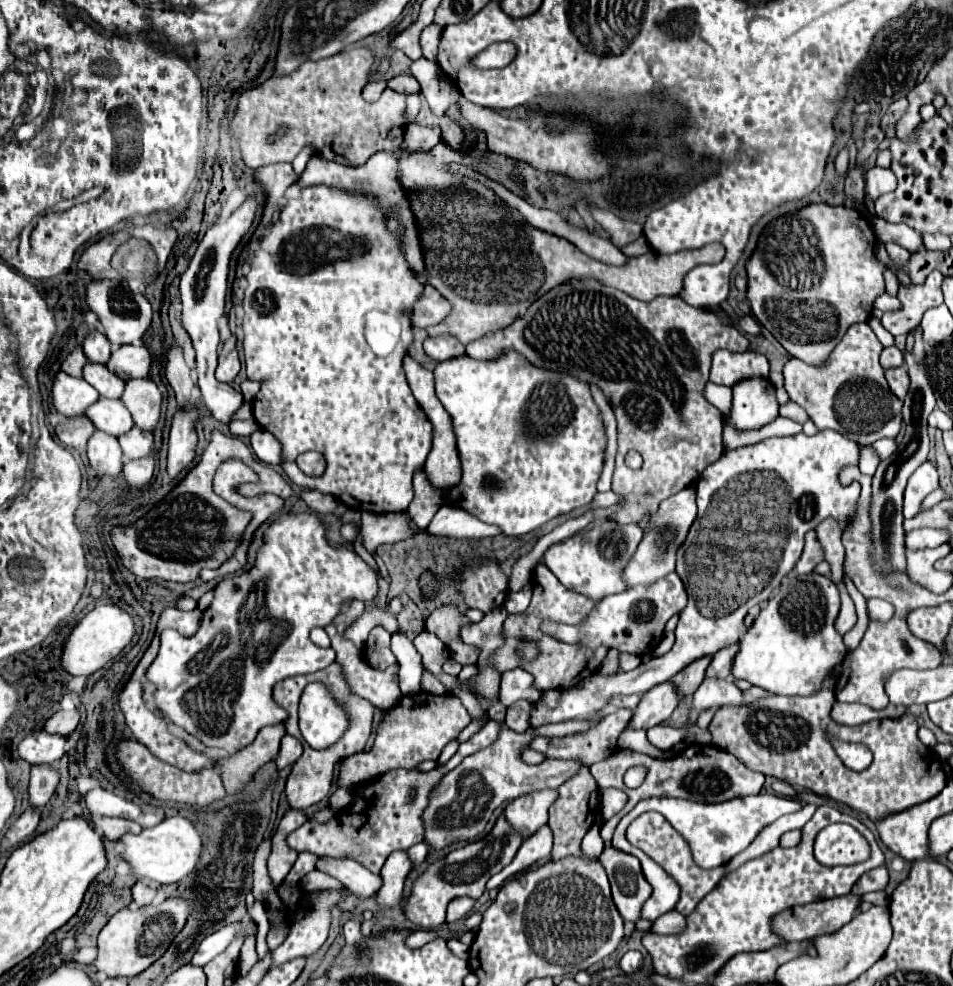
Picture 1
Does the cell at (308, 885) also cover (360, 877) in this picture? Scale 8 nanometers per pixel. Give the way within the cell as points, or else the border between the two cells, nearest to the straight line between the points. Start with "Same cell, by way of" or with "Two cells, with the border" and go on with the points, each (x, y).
Two cells, with the border (315, 869), (320, 870), (325, 874), (328, 874), (330, 877), (339, 879), (339, 882), (343, 883), (343, 887)

